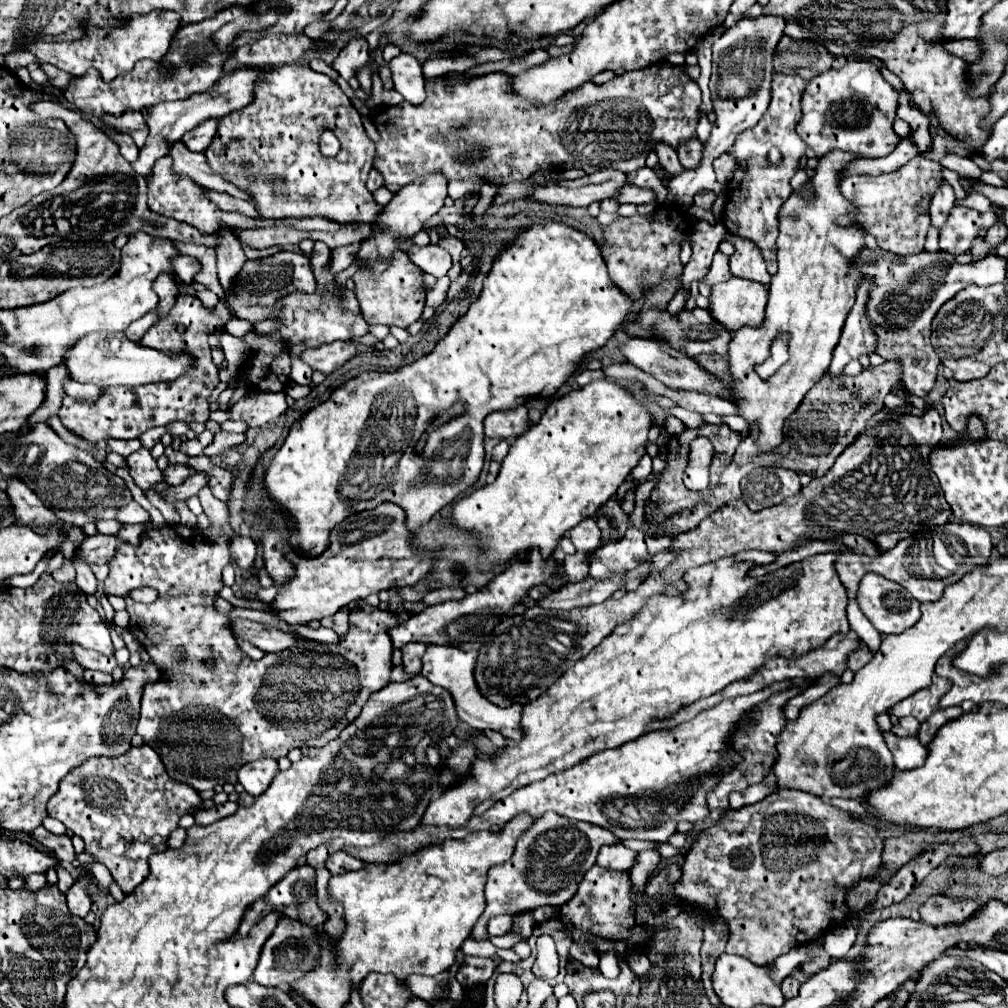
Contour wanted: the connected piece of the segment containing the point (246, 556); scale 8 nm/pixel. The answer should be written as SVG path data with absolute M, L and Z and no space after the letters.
M233 536L231 542L229 542L229 554L231 554L231 560L235 564L239 564L245 570L251 570L253 558L257 554L257 544L251 538Z

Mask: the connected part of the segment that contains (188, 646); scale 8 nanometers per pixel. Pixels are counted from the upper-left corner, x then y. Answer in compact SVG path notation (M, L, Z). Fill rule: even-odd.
M165 526L161 530L149 530L141 536L141 542L139 544L119 544L117 546L117 552L115 556L107 562L109 566L109 576L105 580L105 594L115 594L115 596L123 596L125 602L127 602L127 612L131 616L129 620L129 632L135 636L135 640L149 652L151 656L151 662L155 662L155 666L161 670L161 680L157 682L151 682L143 688L143 698L141 698L141 718L139 718L139 726L137 726L137 734L143 736L145 744L149 744L151 748L155 748L155 752L159 752L169 776L173 780L179 780L179 782L187 782L191 788L195 788L197 792L205 792L205 790L213 790L217 784L225 784L225 782L235 782L235 770L241 768L243 764L251 762L251 760L259 760L259 758L273 758L273 760L279 760L279 758L285 758L289 750L293 748L301 748L301 750L309 750L309 748L321 748L325 746L329 740L335 740L341 730L351 724L355 720L355 716L359 716L361 708L365 706L365 702L369 700L369 696L373 692L377 692L379 688L387 686L389 684L389 678L391 678L391 670L393 670L393 662L391 662L391 656L393 656L393 646L391 646L391 636L389 636L389 630L399 626L403 622L403 618L395 612L389 612L389 610L379 610L379 608L373 608L373 606L363 606L363 608L355 608L351 610L351 616L349 616L349 632L345 636L339 636L339 642L335 644L325 644L325 648L287 648L283 652L265 652L265 656L261 660L252 660L242 653L237 645L237 641L229 628L227 628L227 622L225 622L225 616L221 616L219 612L215 612L213 608L213 600L215 600L215 594L219 594L219 590L223 588L223 580L221 580L221 570L225 564L229 564L229 556L227 556L227 536L231 536L233 532L231 530L225 530L221 532L221 536L217 538L217 542L213 544L207 544L205 536L201 530L197 528L189 528L189 526ZM141 586L151 586L159 592L159 598L153 602L153 604L137 604L133 602L127 592L131 592L133 588L141 588ZM179 652L185 652L187 656L187 662L185 664L177 664L177 654ZM275 728L281 728L285 730L287 734L275 734Z

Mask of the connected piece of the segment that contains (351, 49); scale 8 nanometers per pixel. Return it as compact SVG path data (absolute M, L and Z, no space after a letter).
M355 36L347 42L347 46L339 52L339 56L333 62L333 68L345 78L349 80L365 62L369 56L369 44L363 36Z

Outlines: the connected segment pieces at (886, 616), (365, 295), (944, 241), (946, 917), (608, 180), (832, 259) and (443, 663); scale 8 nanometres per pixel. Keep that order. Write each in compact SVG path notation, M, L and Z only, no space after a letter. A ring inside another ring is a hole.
M865 574L861 584L859 584L859 592L857 592L857 600L859 606L863 610L863 614L871 620L871 624L883 632L883 634L899 634L907 628L911 628L919 618L919 602L897 582L891 582L879 574Z
M399 252L395 260L391 262L391 268L383 272L383 276L363 276L363 272L355 272L355 294L359 300L361 314L367 324L395 324L401 328L407 328L413 324L425 306L425 294L421 290L421 270L409 260L407 254Z
M955 206L947 218L947 224L941 228L939 246L943 252L949 254L963 254L969 252L973 240L979 236L981 230L989 230L995 224L997 206L989 212L977 212L965 206Z
M935 894L935 896L929 896L925 904L921 904L919 914L923 922L941 926L941 924L959 924L967 920L967 916L971 916L977 908L979 908L977 900Z
M603 170L587 174L579 180L563 180L537 188L531 198L549 204L569 204L569 206L589 206L591 202L601 202L615 196L615 192L626 184L627 175L623 172Z
M831 150L829 154L819 158L819 164L815 168L815 174L809 178L807 186L813 188L815 198L807 200L803 198L801 192L793 192L791 198L783 204L781 212L779 212L779 238L777 238L777 260L779 260L779 270L777 274L771 278L769 284L769 302L767 302L767 314L763 320L763 328L739 328L735 332L735 340L731 340L731 352L729 362L731 362L731 374L735 376L737 382L733 382L735 392L739 392L739 406L741 406L741 416L749 422L755 424L759 422L761 434L759 434L759 450L767 452L773 450L775 446L781 444L783 440L783 422L785 418L801 404L801 400L805 398L805 394L809 392L811 386L815 386L819 382L819 378L827 372L829 362L831 362L831 354L835 344L839 342L839 334L843 328L843 320L847 318L847 312L851 310L853 302L855 302L855 288L859 284L861 274L855 270L853 260L861 254L861 250L867 248L865 244L865 230L861 228L859 220L857 220L857 208L855 204L851 204L843 194L841 194L841 178L843 172L847 168L849 162L857 160L859 156L853 152L843 152L843 150ZM847 216L851 220L849 226L839 226L837 220ZM779 332L789 332L791 340L789 340L789 362L783 364L783 368L779 368L779 372L775 372L775 376L771 376L771 380L761 382L759 376L755 374L753 366L759 364L759 360L767 358L767 348L771 346L771 340L779 334Z
M431 644L427 646L427 652L423 654L423 676L427 676L427 680L431 680L431 684L441 686L445 690L451 692L455 706L457 706L457 714L463 722L467 722L471 728L477 730L497 730L501 732L505 738L513 738L519 740L521 732L519 732L519 718L521 718L521 704L511 704L507 708L499 708L493 702L489 702L477 682L475 682L475 662L477 662L477 652L465 652L461 648L455 646L439 646L439 644Z

